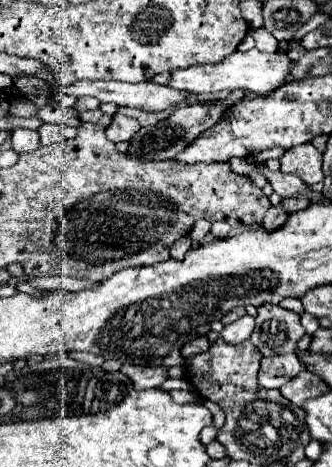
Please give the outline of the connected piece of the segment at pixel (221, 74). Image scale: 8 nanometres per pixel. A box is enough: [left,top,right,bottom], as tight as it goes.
[167,49,291,93]

